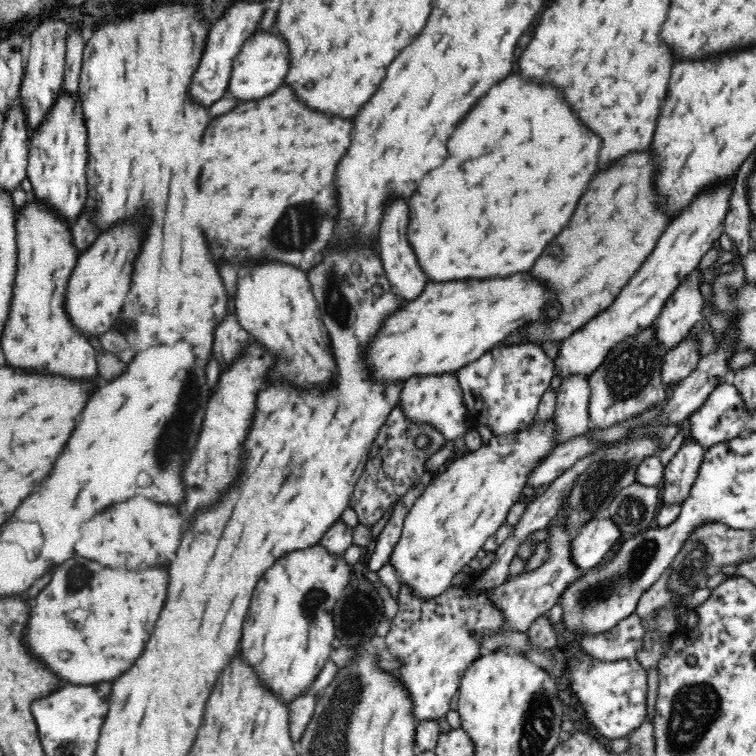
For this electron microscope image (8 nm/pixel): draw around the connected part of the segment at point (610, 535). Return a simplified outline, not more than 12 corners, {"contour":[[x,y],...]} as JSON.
{"contour":[[592,518],[571,540],[582,570],[604,563],[621,530],[611,518]]}

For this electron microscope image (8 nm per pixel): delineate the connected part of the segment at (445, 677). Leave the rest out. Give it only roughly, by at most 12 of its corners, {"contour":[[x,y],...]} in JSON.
{"contour":[[402,584],[386,648],[413,717],[450,710],[500,632],[486,592],[448,586],[419,598]]}

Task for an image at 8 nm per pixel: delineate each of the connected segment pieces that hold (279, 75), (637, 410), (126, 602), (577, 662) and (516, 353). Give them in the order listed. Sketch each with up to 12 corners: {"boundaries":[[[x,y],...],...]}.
{"boundaries":[[[257,30],[234,59],[227,92],[240,102],[284,84],[290,56]],[[657,320],[608,352],[589,380],[592,428],[666,398]],[[72,558],[24,647],[62,684],[113,683],[144,652],[166,570]],[[578,650],[566,678],[586,722],[606,740],[647,717],[648,672],[637,658]],[[497,345],[455,373],[470,420],[531,426],[555,366]]]}

